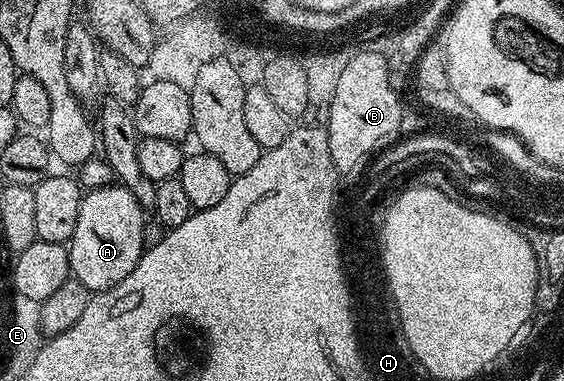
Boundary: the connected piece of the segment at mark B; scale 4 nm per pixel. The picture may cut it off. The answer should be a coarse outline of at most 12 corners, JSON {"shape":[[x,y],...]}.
{"shape":[[384,53],[351,54],[327,108],[332,166],[400,137]]}

